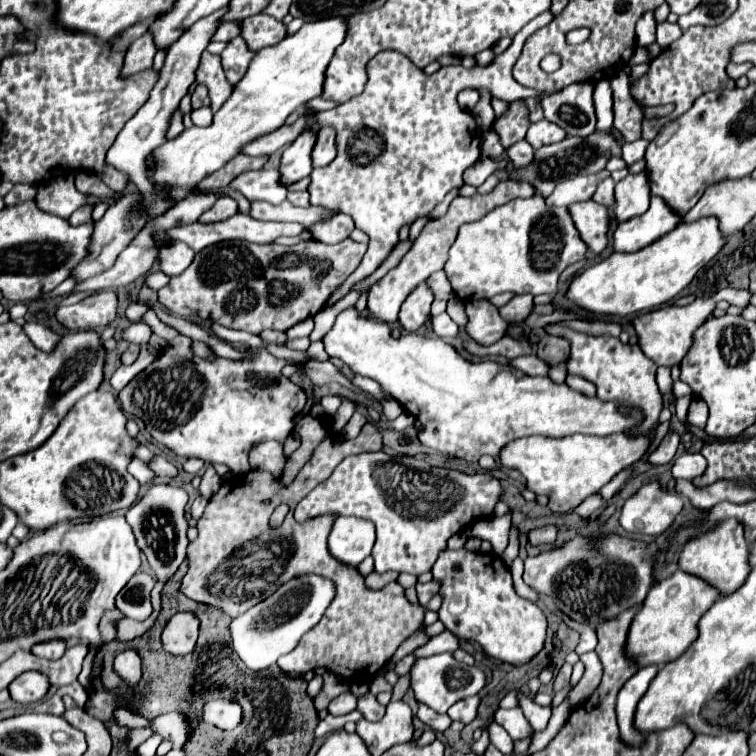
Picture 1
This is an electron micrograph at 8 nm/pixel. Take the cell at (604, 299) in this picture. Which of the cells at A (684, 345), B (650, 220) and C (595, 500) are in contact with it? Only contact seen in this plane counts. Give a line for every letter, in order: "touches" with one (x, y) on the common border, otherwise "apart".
A: touches (653, 308)
B: touches (650, 243)
C: apart

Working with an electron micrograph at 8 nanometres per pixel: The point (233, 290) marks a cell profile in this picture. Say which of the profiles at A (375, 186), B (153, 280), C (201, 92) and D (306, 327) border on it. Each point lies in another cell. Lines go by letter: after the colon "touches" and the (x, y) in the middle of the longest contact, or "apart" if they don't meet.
A: touches (349, 276)
B: touches (164, 285)
C: apart
D: touches (299, 322)

